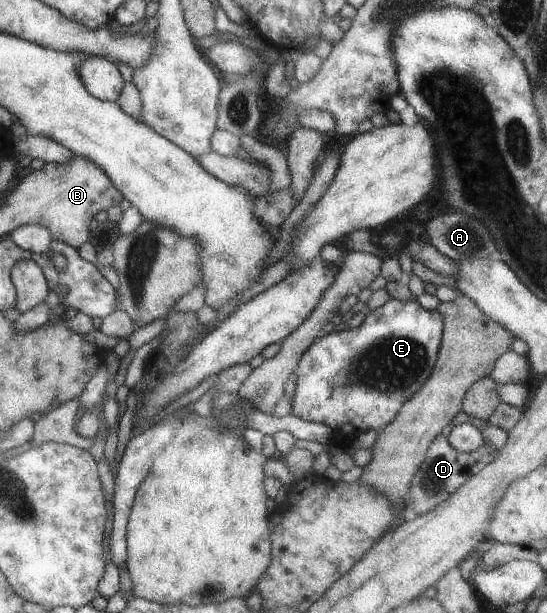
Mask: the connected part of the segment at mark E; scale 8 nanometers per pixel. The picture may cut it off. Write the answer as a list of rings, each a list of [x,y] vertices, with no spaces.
[[[389,298],[366,313],[357,327],[341,326],[315,338],[301,354],[295,369],[295,392],[290,414],[308,422],[319,422],[335,429],[364,432],[385,427],[431,373],[442,336],[442,321],[437,310],[421,308],[415,298],[401,302]]]

